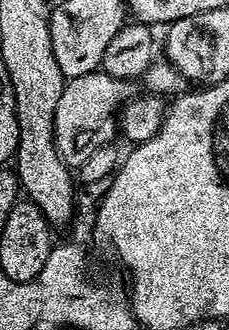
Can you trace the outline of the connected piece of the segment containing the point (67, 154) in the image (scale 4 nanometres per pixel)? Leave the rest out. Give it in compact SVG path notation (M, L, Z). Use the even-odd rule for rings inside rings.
M104 71L70 77L59 95L59 107L55 107L55 131L53 138L59 155L71 167L80 167L99 147L110 144L119 133L119 110L130 100L130 82L113 77Z

